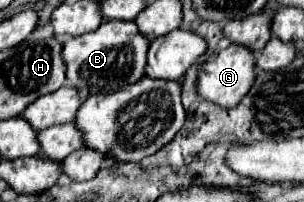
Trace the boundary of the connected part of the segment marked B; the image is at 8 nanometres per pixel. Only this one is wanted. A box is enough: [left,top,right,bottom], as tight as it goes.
[62,20,148,96]

